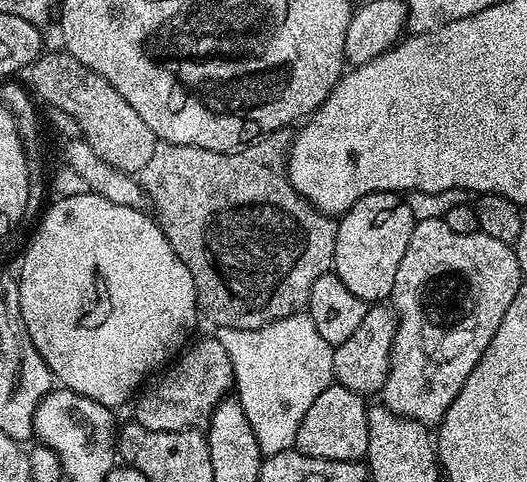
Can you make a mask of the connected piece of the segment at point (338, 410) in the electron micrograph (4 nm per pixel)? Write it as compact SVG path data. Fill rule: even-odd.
M333 384L313 400L309 412L305 412L305 420L297 428L294 449L305 456L313 456L321 460L353 460L366 459L369 444L369 428L367 427L368 403L364 395L354 394L349 388Z

